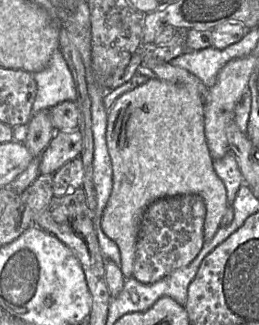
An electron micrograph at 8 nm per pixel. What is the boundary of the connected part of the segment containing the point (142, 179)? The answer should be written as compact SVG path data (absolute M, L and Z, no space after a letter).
M150 78L142 85L123 93L108 111L106 142L112 162L113 188L102 214L101 227L120 250L120 268L125 279L133 277L142 214L147 206L158 199L184 194L201 196L206 208L203 238L205 242L213 238L228 207L227 193L224 183L213 168L213 159L205 137L204 101L196 86Z

